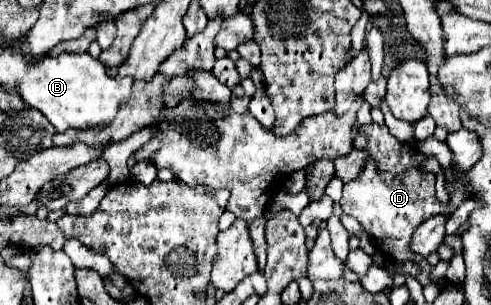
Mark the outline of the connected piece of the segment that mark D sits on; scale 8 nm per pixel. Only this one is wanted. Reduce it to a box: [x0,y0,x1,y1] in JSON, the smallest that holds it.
[341,125,471,285]

